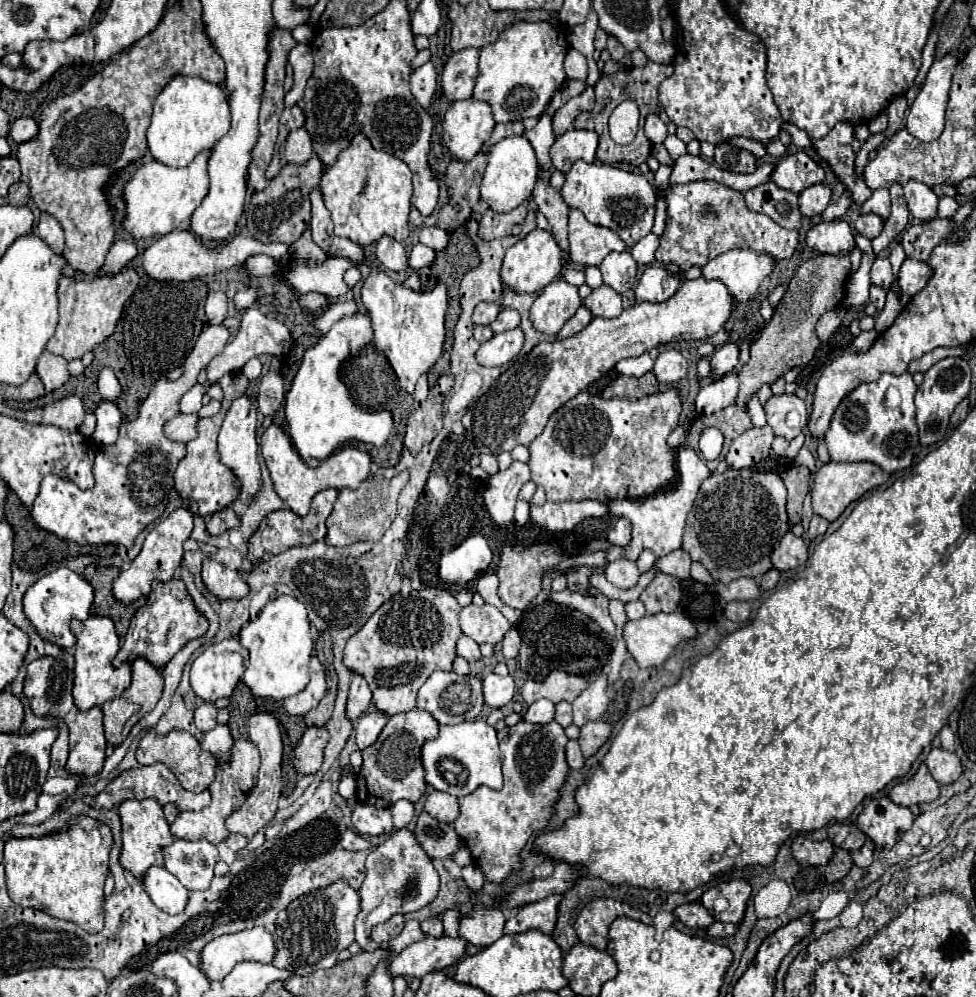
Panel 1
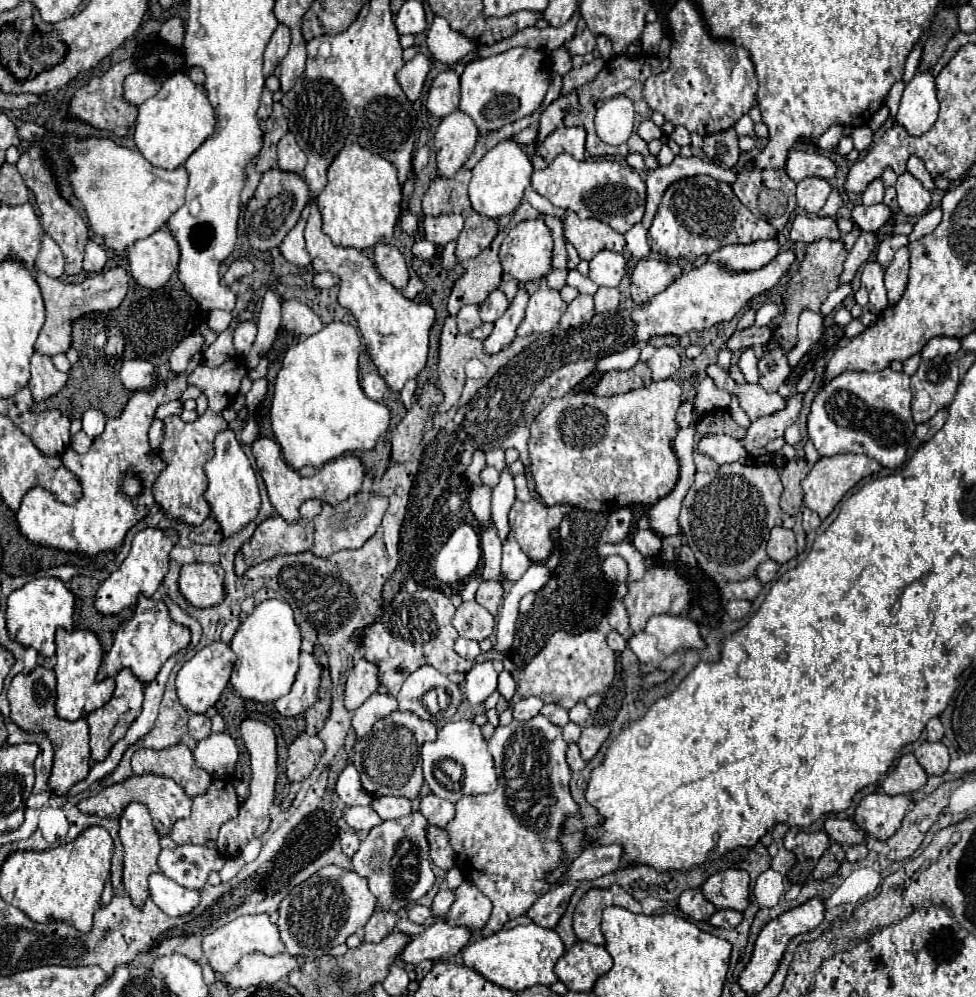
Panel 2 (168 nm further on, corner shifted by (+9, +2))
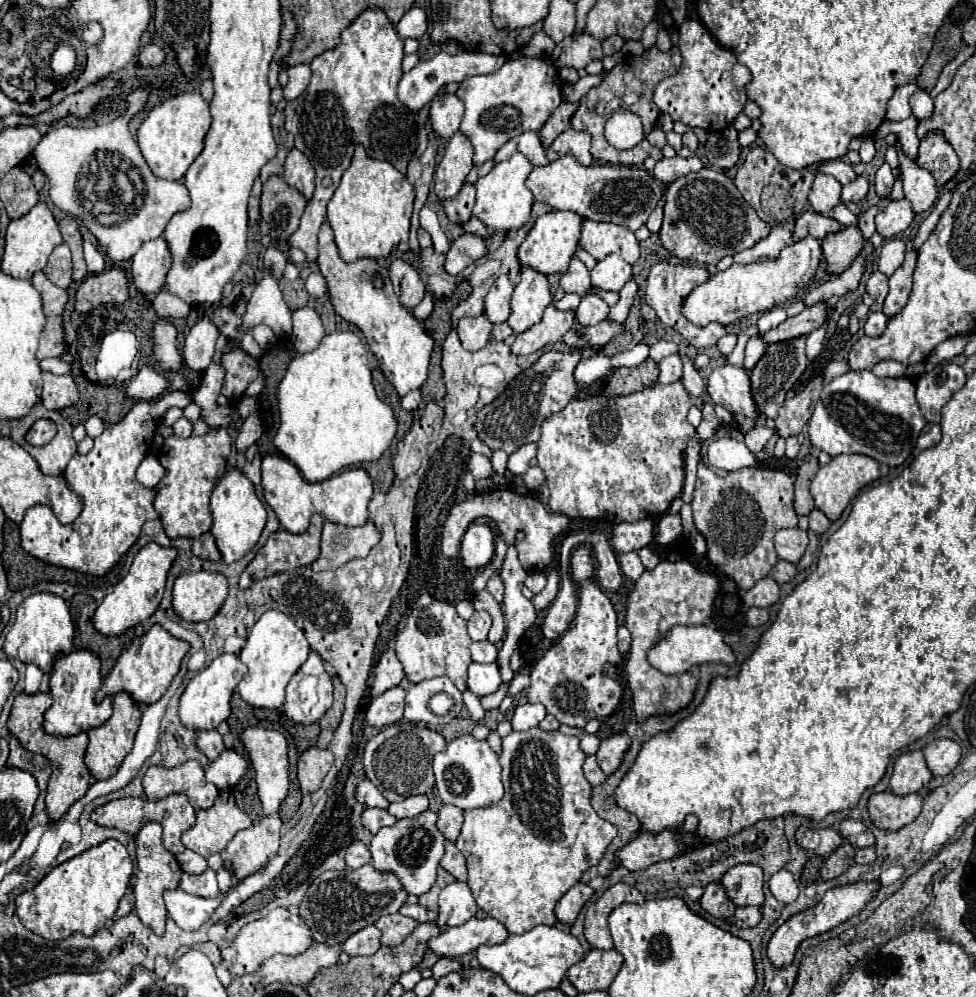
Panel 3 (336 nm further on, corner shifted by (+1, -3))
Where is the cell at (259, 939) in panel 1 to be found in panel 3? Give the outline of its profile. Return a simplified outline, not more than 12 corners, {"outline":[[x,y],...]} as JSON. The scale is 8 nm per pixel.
{"outline":[[289,908],[241,928],[221,956],[231,974],[253,974],[275,954],[313,944]]}

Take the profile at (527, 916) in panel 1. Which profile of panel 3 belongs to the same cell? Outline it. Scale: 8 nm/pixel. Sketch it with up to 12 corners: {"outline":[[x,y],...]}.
{"outline":[[577,882],[555,906],[563,924],[573,924],[593,888]]}

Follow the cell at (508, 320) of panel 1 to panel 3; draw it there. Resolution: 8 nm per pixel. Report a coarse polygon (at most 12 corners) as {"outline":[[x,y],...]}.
{"outline":[[499,274],[485,296],[485,316],[505,322],[513,284]]}

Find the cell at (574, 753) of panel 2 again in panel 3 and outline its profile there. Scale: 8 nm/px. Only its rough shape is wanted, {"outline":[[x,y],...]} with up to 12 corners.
{"outline":[[587,756],[583,770],[591,786],[599,786],[607,776],[599,768],[595,756]]}

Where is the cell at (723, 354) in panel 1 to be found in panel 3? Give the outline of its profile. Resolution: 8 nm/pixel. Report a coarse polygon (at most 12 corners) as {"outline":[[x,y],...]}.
{"outline":[[817,302],[763,334],[763,342],[807,336],[827,322],[829,304]]}

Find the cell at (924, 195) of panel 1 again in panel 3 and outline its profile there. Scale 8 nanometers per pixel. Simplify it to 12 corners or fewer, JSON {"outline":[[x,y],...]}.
{"outline":[[899,154],[905,198],[915,214],[937,200],[929,170]]}

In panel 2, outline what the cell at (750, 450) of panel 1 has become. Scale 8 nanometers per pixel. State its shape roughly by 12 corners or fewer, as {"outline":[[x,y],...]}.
{"outline":[[803,395],[787,397],[787,409],[753,421],[741,439],[745,451],[783,437],[797,421]]}

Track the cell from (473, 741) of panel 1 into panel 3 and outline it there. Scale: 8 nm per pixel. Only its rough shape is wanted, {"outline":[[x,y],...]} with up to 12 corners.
{"outline":[[471,734],[435,754],[443,804],[461,810],[503,798],[501,766]]}

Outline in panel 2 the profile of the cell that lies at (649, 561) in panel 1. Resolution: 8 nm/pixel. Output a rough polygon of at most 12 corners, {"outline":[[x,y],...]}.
{"outline":[[649,529],[639,531],[631,543],[641,555],[653,557],[661,539]]}

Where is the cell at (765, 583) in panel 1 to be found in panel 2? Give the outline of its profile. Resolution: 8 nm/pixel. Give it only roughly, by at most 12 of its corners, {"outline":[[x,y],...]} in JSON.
{"outline":[[769,559],[757,569],[763,585],[775,579],[779,565]]}

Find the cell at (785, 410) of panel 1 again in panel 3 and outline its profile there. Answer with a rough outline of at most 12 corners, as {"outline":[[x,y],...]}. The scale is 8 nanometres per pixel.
{"outline":[[717,366],[705,392],[713,404],[755,422],[759,412],[743,368]]}

